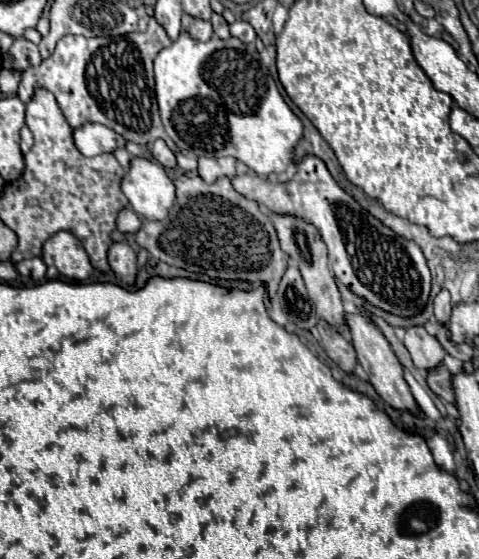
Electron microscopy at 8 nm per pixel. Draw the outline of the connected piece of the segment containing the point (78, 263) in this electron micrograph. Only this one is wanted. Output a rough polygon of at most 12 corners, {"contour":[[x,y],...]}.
{"contour":[[57,231],[43,245],[41,259],[75,281],[93,271],[81,241]]}

